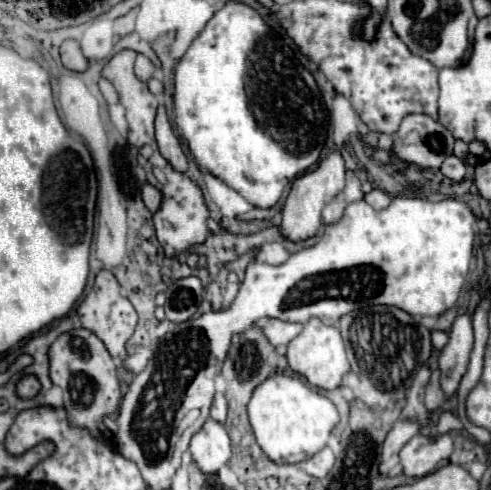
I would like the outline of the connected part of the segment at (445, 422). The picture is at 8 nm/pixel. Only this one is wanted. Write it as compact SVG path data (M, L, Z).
M442 412L440 420L438 420L438 432L444 434L444 432L450 432L450 430L464 430L464 426L462 426L460 418L454 416L452 412Z

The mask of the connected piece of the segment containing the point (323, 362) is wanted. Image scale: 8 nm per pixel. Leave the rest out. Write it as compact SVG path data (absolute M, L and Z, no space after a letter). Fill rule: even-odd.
M318 318L308 320L302 328L302 332L288 344L288 364L294 372L302 374L312 386L322 390L334 390L340 386L342 378L350 372L350 360L346 354L346 340L348 334L342 332L340 320L334 326L322 324Z

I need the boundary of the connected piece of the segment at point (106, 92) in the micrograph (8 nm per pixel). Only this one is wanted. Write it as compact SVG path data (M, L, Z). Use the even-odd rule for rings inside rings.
M100 78L100 92L102 92L102 96L106 98L108 104L116 104L116 102L118 102L118 92L116 92L114 86L110 84L110 80Z

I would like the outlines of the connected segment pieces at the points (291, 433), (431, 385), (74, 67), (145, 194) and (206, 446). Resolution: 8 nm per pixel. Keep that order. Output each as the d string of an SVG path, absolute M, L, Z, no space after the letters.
M286 374L270 376L254 390L248 404L248 416L260 448L276 464L296 464L318 454L340 420L332 400L318 394L302 378Z
M434 370L432 378L426 386L426 408L428 408L428 412L438 410L444 404L444 400L446 400L446 396L440 388L440 370Z
M66 40L60 46L60 56L62 56L64 68L68 68L72 72L84 72L88 68L88 60L82 56L80 44L76 40Z
M144 184L142 186L142 200L150 212L156 212L162 204L162 194L152 184Z
M208 418L192 436L190 452L202 472L216 474L230 460L230 436L224 424Z

